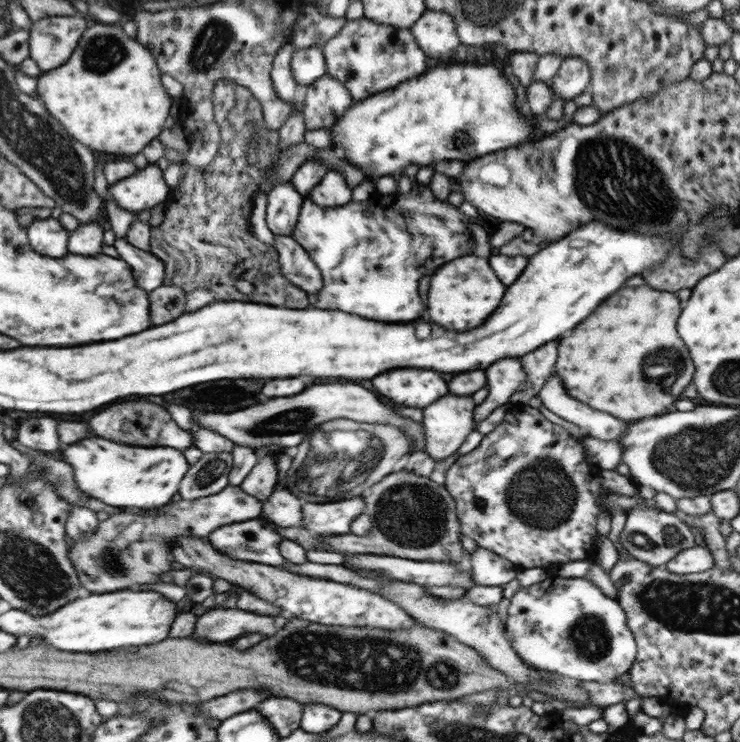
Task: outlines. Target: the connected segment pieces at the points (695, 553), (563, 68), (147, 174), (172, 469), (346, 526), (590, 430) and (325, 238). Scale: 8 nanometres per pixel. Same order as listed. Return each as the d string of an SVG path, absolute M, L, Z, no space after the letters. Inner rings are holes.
M692 546L664 564L670 572L688 575L706 572L715 566L712 552L706 546Z
M566 57L550 80L551 89L556 97L568 101L582 94L588 88L590 79L588 63L577 57Z
M157 163L148 164L139 173L118 184L109 185L109 188L118 204L134 213L150 211L154 206L166 203L173 191L168 184L165 170Z
M94 436L80 441L80 444L65 446L62 452L64 460L76 469L76 480L81 490L93 498L112 506L162 508L180 494L182 480L190 472L190 462L186 454L176 448L158 448L122 446L114 440Z
M364 496L330 504L308 503L302 506L302 526L322 536L345 535L359 516L367 514Z
M552 376L552 384L545 384L537 394L540 396L542 404L550 412L554 412L556 416L576 424L583 433L590 437L607 441L619 440L620 435L627 429L628 424L618 420L615 416L596 412L590 406L570 398L566 394L562 382L556 376Z
M418 182L412 184L411 190L403 195L399 195L398 192L391 197L374 195L368 201L351 200L342 207L326 208L323 205L316 204L310 197L306 196L299 214L299 220L296 223L296 230L293 232L293 237L309 253L310 258L316 263L316 266L320 269L320 274L323 276L323 287L317 292L318 301L314 305L316 308L324 308L324 310L328 310L328 308L340 308L342 312L358 314L358 316L364 316L366 320L380 320L380 322L388 322L388 324L406 324L406 322L412 322L412 320L420 318L420 314L424 312L424 304L422 304L420 294L418 294L418 282L420 282L420 278L434 274L436 268L440 268L442 264L446 264L446 262L450 262L454 258L473 254L475 240L470 232L470 223L472 222L473 218L463 213L459 207L452 206L447 200L438 200L428 184Z

